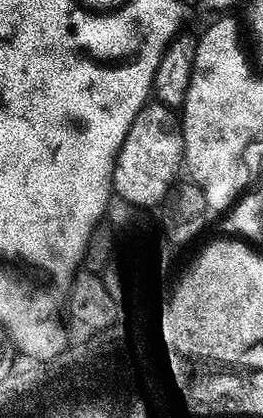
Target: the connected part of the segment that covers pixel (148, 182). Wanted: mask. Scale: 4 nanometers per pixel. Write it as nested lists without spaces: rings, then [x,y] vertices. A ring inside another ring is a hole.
[[[148,101],[133,117],[129,133],[115,158],[111,174],[114,194],[132,208],[151,207],[162,204],[164,197],[176,182],[175,174],[181,171],[183,161],[183,129],[181,119],[172,108],[158,101]]]

